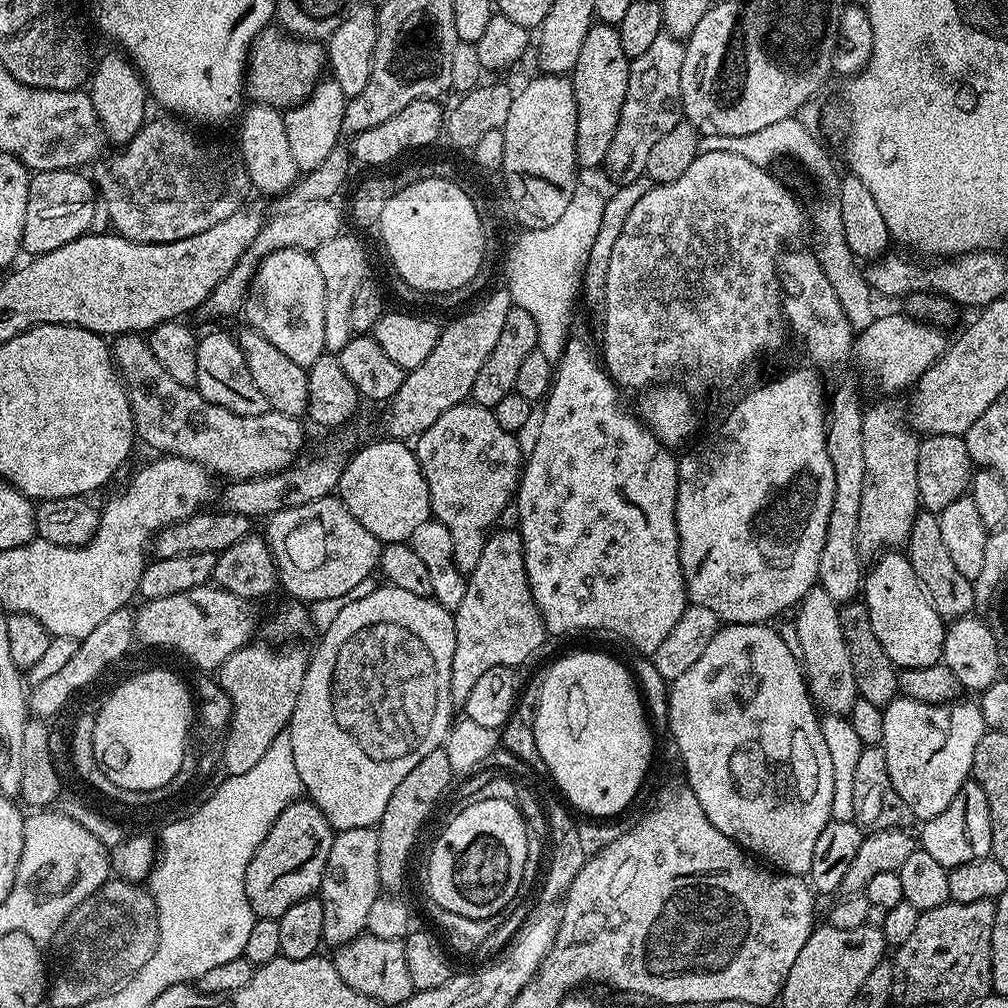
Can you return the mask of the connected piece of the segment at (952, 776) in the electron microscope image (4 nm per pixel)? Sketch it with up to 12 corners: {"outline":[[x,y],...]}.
{"outline":[[897,698],[886,770],[917,821],[972,775],[979,703]]}

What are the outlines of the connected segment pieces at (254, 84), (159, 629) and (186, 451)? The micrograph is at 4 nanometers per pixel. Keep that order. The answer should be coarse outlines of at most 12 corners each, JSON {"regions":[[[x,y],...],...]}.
{"regions":[[[266,27],[248,50],[245,93],[297,108],[320,83],[321,41]],[[209,582],[144,600],[135,639],[218,670],[257,605]],[[111,341],[139,443],[249,480],[297,463],[304,428],[234,414]]]}

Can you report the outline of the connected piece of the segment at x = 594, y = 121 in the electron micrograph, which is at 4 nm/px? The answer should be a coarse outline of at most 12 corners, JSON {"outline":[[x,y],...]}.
{"outline":[[593,23],[570,79],[576,163],[600,168],[626,102],[619,27]]}

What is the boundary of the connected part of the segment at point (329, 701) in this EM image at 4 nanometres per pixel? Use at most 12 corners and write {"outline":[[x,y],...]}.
{"outline":[[377,586],[319,637],[286,735],[336,832],[454,723],[454,616]]}

